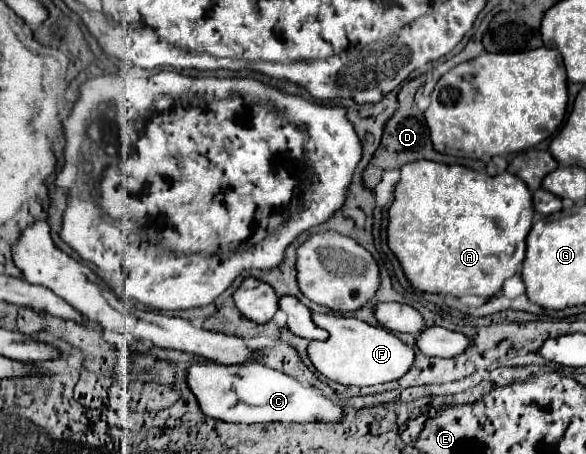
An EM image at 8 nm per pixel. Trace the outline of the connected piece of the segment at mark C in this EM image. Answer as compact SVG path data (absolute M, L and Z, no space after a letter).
M194 364L186 372L186 382L198 400L202 414L230 424L268 424L268 422L334 422L342 418L342 408L324 398L320 390L302 386L284 372L264 364L218 366Z

